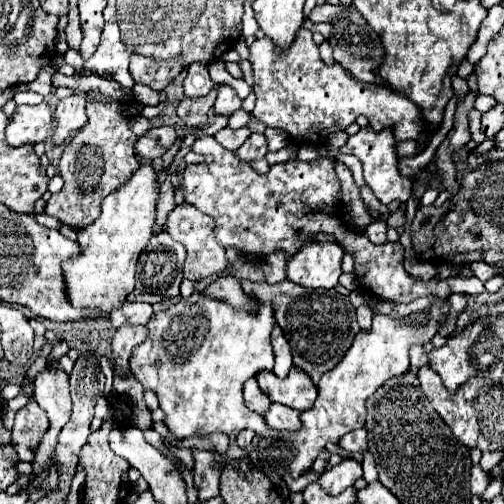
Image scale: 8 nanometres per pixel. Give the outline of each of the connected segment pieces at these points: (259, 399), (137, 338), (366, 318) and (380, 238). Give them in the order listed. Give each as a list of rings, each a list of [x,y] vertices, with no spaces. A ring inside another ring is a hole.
[[[250,378],[250,380],[244,384],[244,402],[246,402],[246,406],[248,406],[250,410],[254,410],[256,414],[262,414],[262,416],[268,412],[268,406],[272,404],[272,402],[268,400],[268,396],[260,390],[256,378]]]
[[[126,322],[126,324],[122,324],[116,330],[116,334],[112,338],[112,356],[110,356],[110,360],[114,362],[114,366],[120,372],[124,372],[124,374],[130,372],[130,364],[128,364],[130,352],[132,352],[132,348],[136,344],[144,342],[146,336],[148,336],[148,328],[146,326],[140,326],[140,324],[134,326],[134,324],[128,324]]]
[[[362,304],[356,308],[356,316],[358,316],[358,324],[362,330],[368,330],[372,324],[372,310],[368,304]]]
[[[374,220],[366,230],[364,230],[366,238],[372,242],[372,244],[384,244],[386,242],[386,222],[382,220]]]

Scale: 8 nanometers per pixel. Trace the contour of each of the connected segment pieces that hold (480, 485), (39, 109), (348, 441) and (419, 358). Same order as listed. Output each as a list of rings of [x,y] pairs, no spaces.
[[[472,466],[470,482],[472,482],[472,496],[482,496],[490,484],[490,476],[480,466]]]
[[[46,102],[36,106],[18,106],[6,128],[6,140],[12,148],[24,144],[36,146],[52,136],[52,126],[56,126],[56,120],[52,118],[52,110]]]
[[[361,428],[347,433],[338,444],[349,452],[359,452],[362,454],[364,450],[368,450],[367,442],[367,430]]]
[[[414,344],[414,346],[410,348],[410,368],[412,368],[412,370],[418,370],[418,368],[424,366],[424,364],[428,364],[428,356],[426,356],[422,344]]]

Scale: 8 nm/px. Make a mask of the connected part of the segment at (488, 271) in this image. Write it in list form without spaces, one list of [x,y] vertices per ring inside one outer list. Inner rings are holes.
[[[467,262],[465,266],[470,267],[474,275],[483,282],[493,278],[498,273],[498,268],[490,266],[485,262]]]

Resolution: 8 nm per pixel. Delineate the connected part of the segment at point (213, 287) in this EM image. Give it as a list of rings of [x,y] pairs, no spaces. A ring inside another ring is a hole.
[[[234,276],[218,278],[214,284],[210,284],[206,288],[206,294],[214,296],[214,298],[220,298],[220,300],[226,300],[226,302],[230,302],[236,308],[248,306],[248,298],[240,290],[240,278],[234,278]]]

